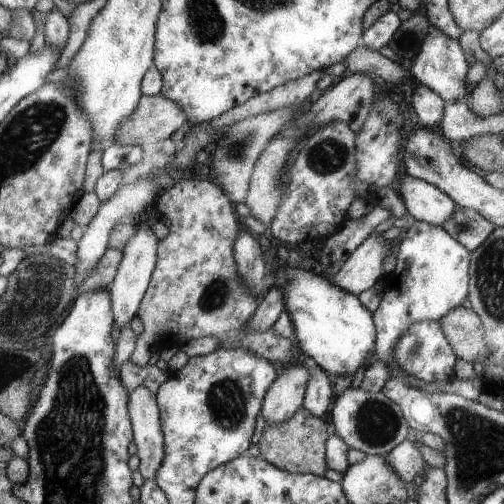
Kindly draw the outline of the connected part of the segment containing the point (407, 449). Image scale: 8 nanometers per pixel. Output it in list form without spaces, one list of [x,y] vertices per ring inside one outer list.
[[[406,438],[385,456],[387,463],[405,483],[412,482],[424,466],[425,460],[417,444]]]

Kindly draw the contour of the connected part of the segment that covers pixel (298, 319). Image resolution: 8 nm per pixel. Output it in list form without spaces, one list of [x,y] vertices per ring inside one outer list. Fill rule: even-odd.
[[[284,265],[276,271],[275,277],[275,286],[283,291],[285,310],[289,313],[302,352],[312,356],[318,366],[329,374],[358,376],[357,380],[359,380],[362,372],[368,368],[363,367],[362,364],[366,360],[366,352],[370,352],[372,346],[375,346],[374,338],[377,338],[377,330],[374,330],[372,324],[372,313],[362,308],[358,295],[339,287],[328,278],[316,276],[312,272],[296,267]]]

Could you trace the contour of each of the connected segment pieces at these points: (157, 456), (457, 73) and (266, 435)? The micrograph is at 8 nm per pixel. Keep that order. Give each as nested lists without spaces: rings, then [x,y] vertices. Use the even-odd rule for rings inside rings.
[[[139,386],[130,391],[130,418],[133,418],[134,434],[137,437],[137,457],[139,471],[145,479],[154,479],[160,472],[162,461],[165,460],[165,435],[161,429],[161,409],[156,394],[146,386]]]
[[[430,25],[425,34],[420,50],[412,59],[410,72],[416,83],[429,86],[445,101],[459,99],[466,95],[466,74],[468,74],[468,62],[464,58],[463,48],[458,46],[457,40],[452,40],[442,29]]]
[[[300,407],[290,420],[266,425],[259,445],[259,454],[274,466],[290,473],[312,473],[324,477],[326,462],[324,452],[328,452],[328,438],[332,426],[327,418],[314,416],[307,408]]]

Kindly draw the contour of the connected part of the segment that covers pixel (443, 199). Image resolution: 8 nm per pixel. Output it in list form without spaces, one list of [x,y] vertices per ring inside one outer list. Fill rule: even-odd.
[[[408,173],[401,176],[397,189],[403,199],[408,214],[417,221],[431,225],[440,225],[450,216],[457,204],[435,184],[421,178],[414,178]]]

